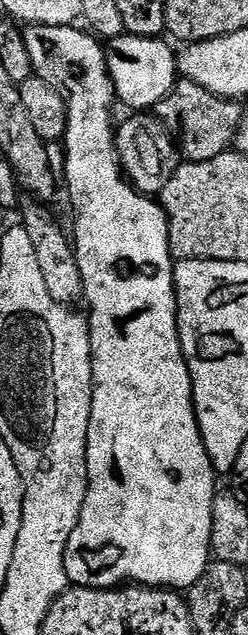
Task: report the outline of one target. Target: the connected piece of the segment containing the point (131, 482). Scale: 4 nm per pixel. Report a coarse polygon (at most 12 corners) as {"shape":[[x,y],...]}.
{"shape":[[22,32],[66,102],[90,306],[75,587],[189,589],[216,472],[161,202],[103,44]]}

